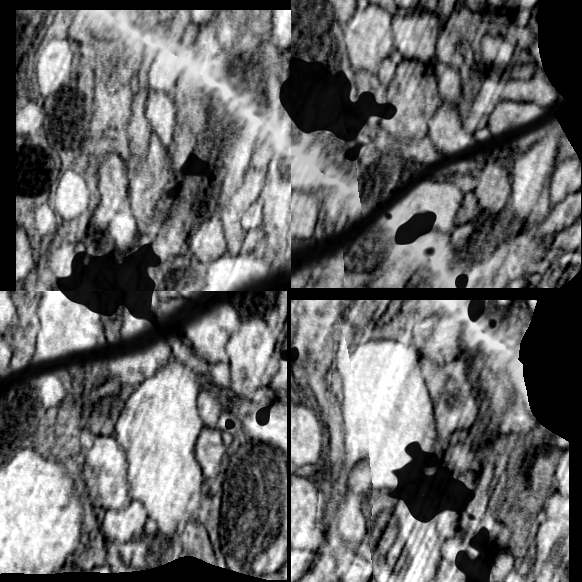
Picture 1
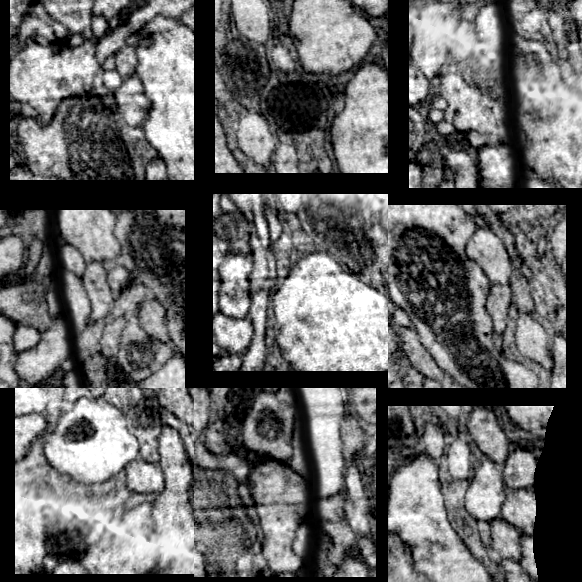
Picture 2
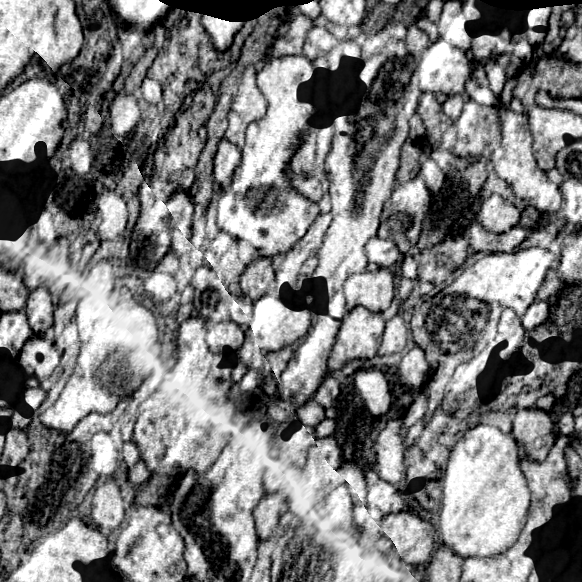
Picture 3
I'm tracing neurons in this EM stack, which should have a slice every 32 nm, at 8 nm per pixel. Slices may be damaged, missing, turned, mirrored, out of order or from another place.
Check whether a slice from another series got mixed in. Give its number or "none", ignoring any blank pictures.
none

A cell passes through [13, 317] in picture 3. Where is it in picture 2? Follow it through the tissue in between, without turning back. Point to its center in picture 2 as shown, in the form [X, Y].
[522, 510]

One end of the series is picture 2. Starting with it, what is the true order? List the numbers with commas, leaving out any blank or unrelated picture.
2, 1, 3

